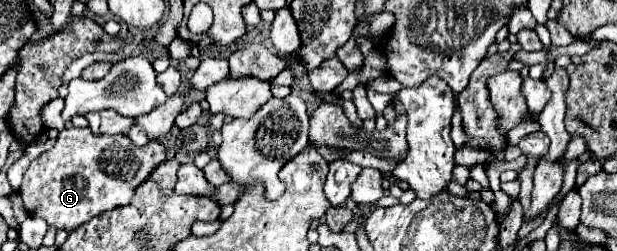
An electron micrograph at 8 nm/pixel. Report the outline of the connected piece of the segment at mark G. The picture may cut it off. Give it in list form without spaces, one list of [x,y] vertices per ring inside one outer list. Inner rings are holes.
[[[70,127],[58,133],[52,149],[30,163],[18,193],[28,213],[40,215],[50,227],[70,233],[104,211],[130,205],[136,187],[164,161],[166,147],[158,141],[136,147],[124,135],[94,135],[90,127]]]

